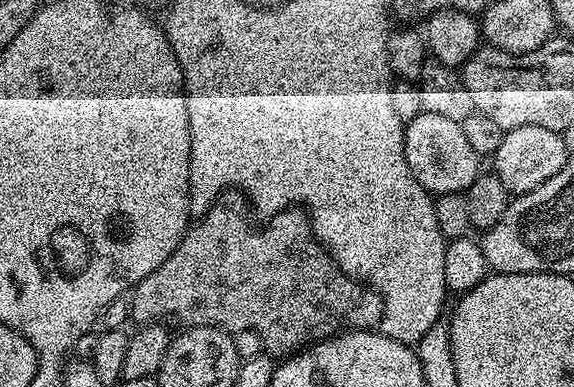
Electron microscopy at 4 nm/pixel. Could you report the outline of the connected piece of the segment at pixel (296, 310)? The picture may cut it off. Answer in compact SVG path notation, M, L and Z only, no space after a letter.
M230 192L187 229L176 252L172 252L156 272L144 276L144 280L133 287L134 298L129 299L129 304L135 323L158 324L166 320L162 318L175 318L186 328L217 326L231 335L241 330L254 330L260 336L263 351L271 356L289 356L315 342L350 330L377 331L381 327L382 297L358 279L349 278L335 264L326 247L315 238L305 209L281 210L265 219L262 225L266 226L259 230L250 226L245 210L248 210L247 203L237 193Z

